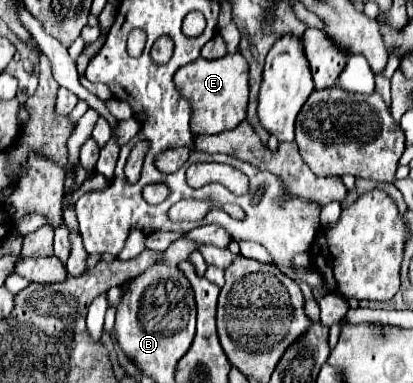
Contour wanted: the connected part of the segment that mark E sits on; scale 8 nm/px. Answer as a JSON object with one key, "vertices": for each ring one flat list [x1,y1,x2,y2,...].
{"vertices":[[240,53,228,54,216,60,198,57,196,61,180,67,174,75,176,88,186,100,191,103,193,114,190,122,191,130,196,135,212,135,236,127,246,117,248,105,248,63]]}

